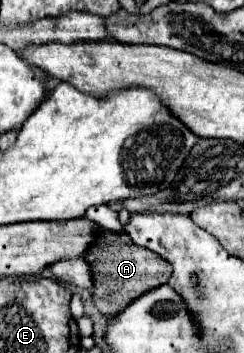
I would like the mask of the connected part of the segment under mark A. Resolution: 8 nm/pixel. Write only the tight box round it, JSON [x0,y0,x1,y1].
[84,231,170,317]

